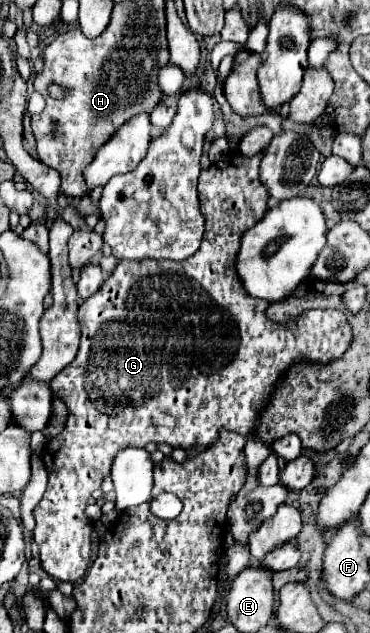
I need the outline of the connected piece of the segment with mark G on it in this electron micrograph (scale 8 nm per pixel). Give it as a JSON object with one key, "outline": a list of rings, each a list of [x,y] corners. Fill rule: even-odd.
{"outline":[[[233,153],[225,159],[221,159],[219,163],[213,163],[211,167],[203,169],[199,175],[199,199],[201,199],[201,213],[205,217],[205,221],[209,221],[209,227],[205,227],[205,235],[199,247],[199,253],[195,253],[195,257],[189,257],[187,261],[181,263],[173,263],[173,261],[155,261],[155,259],[143,259],[143,261],[119,261],[119,265],[115,267],[113,275],[103,283],[101,291],[95,293],[93,297],[89,297],[87,301],[83,301],[83,305],[79,307],[79,321],[81,321],[81,347],[77,357],[73,359],[71,365],[67,365],[59,375],[53,377],[53,381],[49,383],[53,393],[57,397],[61,397],[69,409],[69,417],[65,423],[63,433],[59,433],[57,437],[53,437],[49,441],[49,449],[47,449],[47,469],[49,469],[49,483],[47,483],[47,491],[43,495],[43,499],[39,501],[39,505],[33,509],[33,517],[35,517],[35,531],[33,531],[33,539],[39,545],[39,555],[41,555],[41,567],[45,569],[45,573],[53,579],[53,581],[69,581],[69,583],[77,583],[79,579],[83,579],[83,575],[87,573],[90,565],[91,552],[91,531],[93,525],[91,521],[85,517],[85,507],[93,495],[93,491],[101,489],[103,479],[109,475],[111,471],[111,463],[113,457],[125,449],[125,447],[145,447],[147,443],[169,443],[171,447],[181,447],[181,449],[193,449],[199,445],[213,445],[215,441],[219,441],[221,431],[229,431],[229,433],[239,433],[239,435],[253,435],[261,413],[265,411],[273,391],[277,389],[277,385],[281,383],[281,379],[287,375],[291,365],[297,365],[301,361],[309,361],[309,363],[331,363],[343,357],[343,353],[347,351],[349,343],[351,343],[351,327],[345,319],[343,311],[337,309],[323,309],[323,311],[307,311],[291,321],[285,323],[275,323],[271,319],[267,319],[265,311],[269,307],[267,301],[259,301],[255,297],[251,297],[245,287],[243,281],[237,275],[237,267],[235,267],[235,259],[239,253],[239,245],[241,245],[241,237],[247,229],[251,229],[257,221],[263,219],[263,215],[267,213],[267,201],[269,201],[269,193],[267,187],[261,183],[259,179],[259,165],[263,161],[263,153],[257,153],[253,157],[245,157],[239,153]]]}

